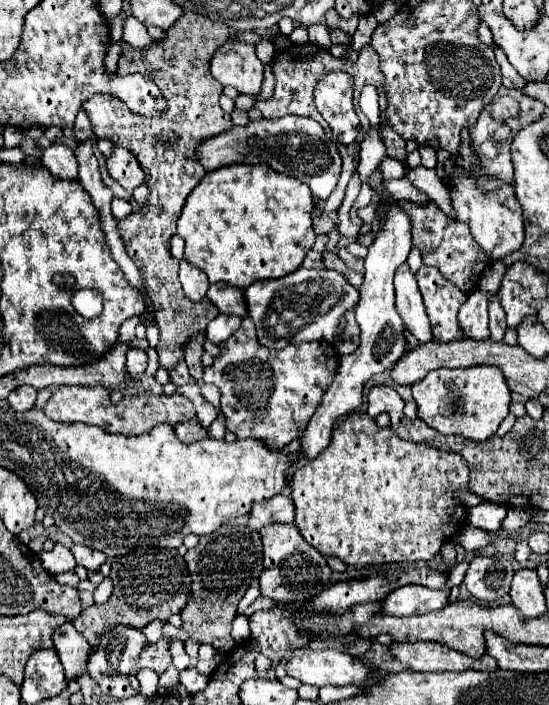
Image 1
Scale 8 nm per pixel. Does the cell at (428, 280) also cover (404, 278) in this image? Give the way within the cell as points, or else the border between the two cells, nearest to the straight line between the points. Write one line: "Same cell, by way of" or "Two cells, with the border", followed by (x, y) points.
Two cells, with the border (415, 274), (434, 340)

